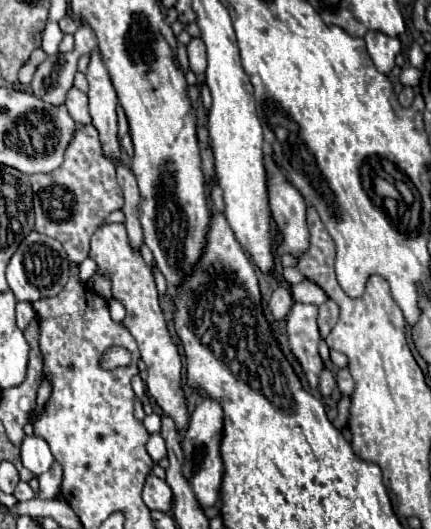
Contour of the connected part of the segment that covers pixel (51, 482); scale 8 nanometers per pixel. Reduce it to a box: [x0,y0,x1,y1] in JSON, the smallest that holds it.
[36,462,62,498]

